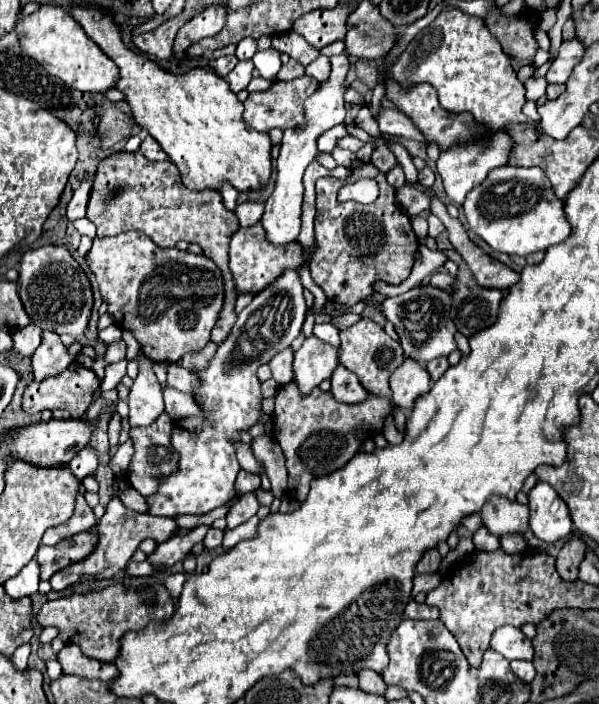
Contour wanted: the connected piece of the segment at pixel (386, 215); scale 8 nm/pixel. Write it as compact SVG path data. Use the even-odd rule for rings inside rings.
M364 162L360 168L352 168L350 170L350 174L348 174L348 178L344 178L344 180L338 180L338 178L318 178L316 180L316 220L314 220L314 228L316 228L316 248L314 248L314 254L312 254L312 260L310 260L310 272L312 272L312 278L314 278L314 282L324 290L324 294L328 296L328 300L336 300L336 302L340 302L340 304L348 304L348 306L352 306L352 304L356 304L356 302L360 302L362 298L366 298L366 296L370 296L370 294L374 294L376 290L374 290L374 282L378 282L378 280L382 280L382 282L386 282L386 284L400 284L400 282L404 282L408 276L410 276L410 270L412 270L412 264L414 264L414 256L416 256L416 250L418 250L418 238L416 238L416 234L414 234L414 230L412 230L412 226L410 226L410 218L396 206L396 200L394 200L394 188L386 182L386 174L384 172L380 172L372 162ZM360 178L376 178L378 180L378 186L380 186L380 196L378 196L378 200L374 202L374 204L368 204L368 206L364 206L364 204L358 204L358 202L338 202L336 200L336 196L338 196L338 190L342 188L342 184L344 184L344 180L360 180ZM360 246L376 246L376 252L374 254L370 254L370 248L364 252Z

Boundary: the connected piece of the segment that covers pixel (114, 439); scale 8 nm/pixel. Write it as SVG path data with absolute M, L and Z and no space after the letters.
M114 412L110 418L110 426L108 426L108 436L110 436L110 446L118 444L118 436L120 436L120 416Z

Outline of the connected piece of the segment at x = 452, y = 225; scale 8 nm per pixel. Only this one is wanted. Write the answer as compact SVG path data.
M434 196L432 200L432 214L438 216L442 220L442 224L448 230L448 240L454 246L454 250L466 260L466 264L470 266L470 270L476 276L476 282L486 286L486 288L500 288L500 290L508 290L510 286L514 286L520 280L520 274L514 272L512 268L508 268L506 264L494 260L492 256L488 256L484 250L480 250L466 234L464 226L460 220L450 218L450 214L446 212L446 206Z

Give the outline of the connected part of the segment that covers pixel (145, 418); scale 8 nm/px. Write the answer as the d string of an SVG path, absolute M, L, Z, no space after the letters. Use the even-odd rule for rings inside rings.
M138 352L136 362L140 362L140 374L128 394L128 422L130 426L150 426L164 412L162 386L152 372L152 360Z

